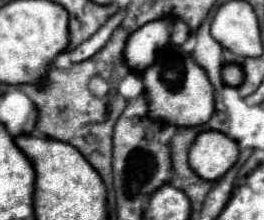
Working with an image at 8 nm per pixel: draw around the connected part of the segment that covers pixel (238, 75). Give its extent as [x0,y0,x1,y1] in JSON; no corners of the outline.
[223,64,243,86]

